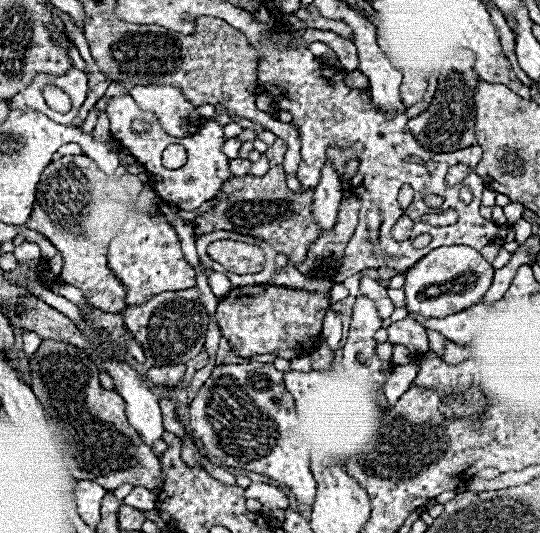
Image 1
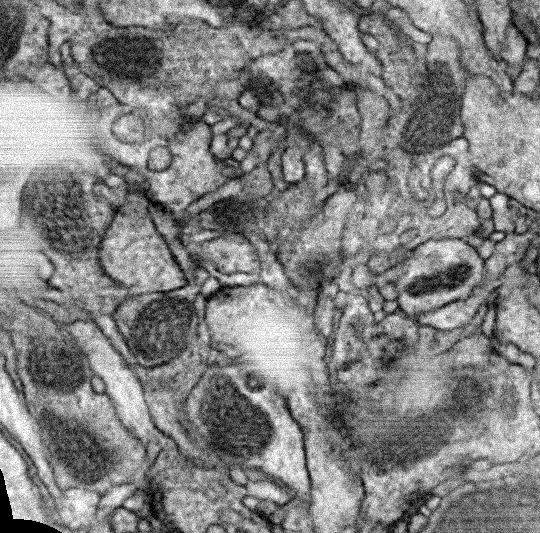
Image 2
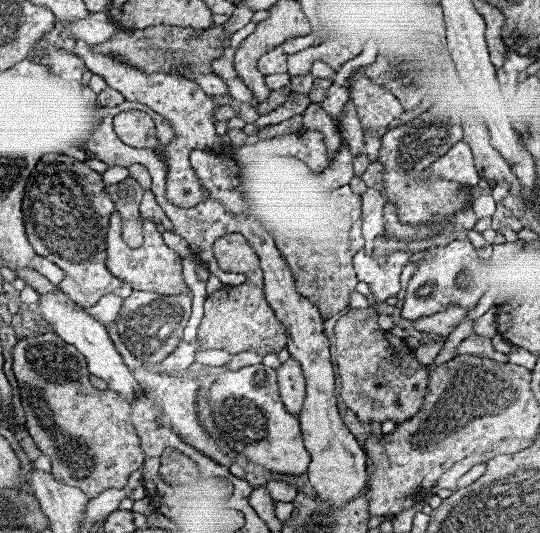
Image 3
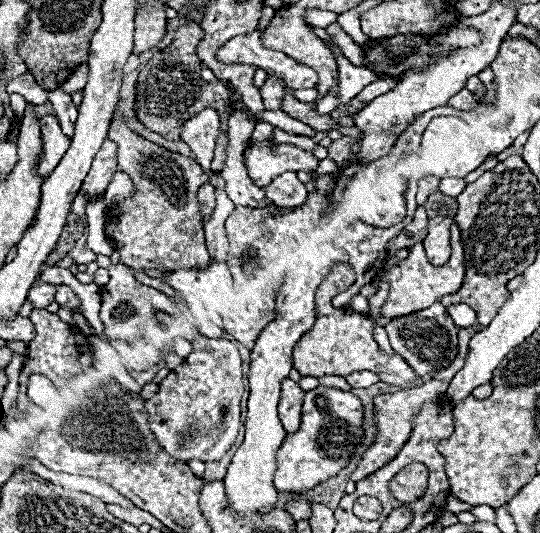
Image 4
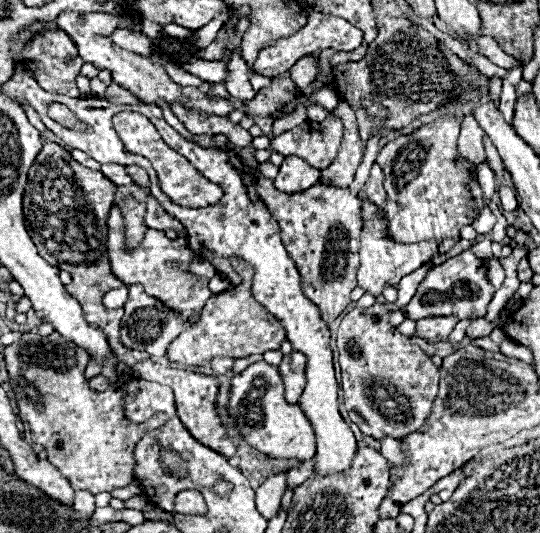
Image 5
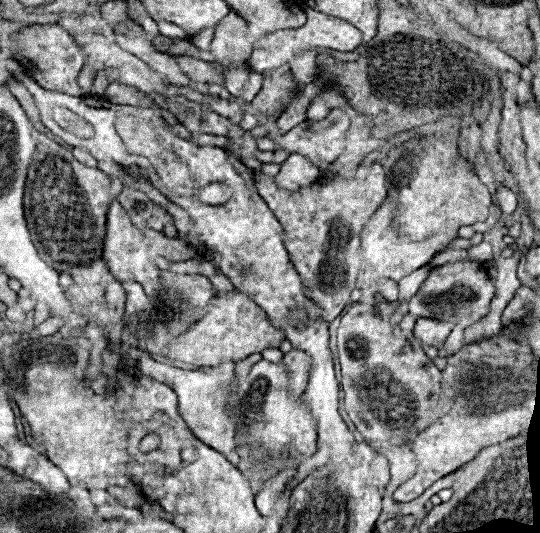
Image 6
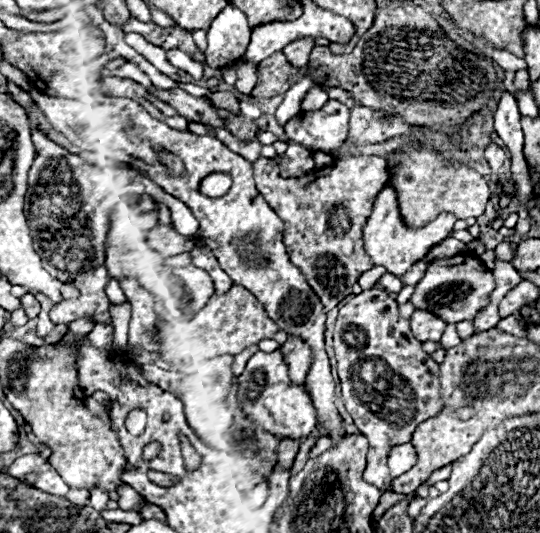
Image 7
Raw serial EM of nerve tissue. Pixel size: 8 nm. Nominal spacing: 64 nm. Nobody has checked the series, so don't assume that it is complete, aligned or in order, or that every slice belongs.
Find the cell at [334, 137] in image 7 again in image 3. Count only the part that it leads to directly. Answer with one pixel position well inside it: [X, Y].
[310, 146]

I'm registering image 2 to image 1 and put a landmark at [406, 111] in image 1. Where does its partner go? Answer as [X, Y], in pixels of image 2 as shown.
[390, 105]

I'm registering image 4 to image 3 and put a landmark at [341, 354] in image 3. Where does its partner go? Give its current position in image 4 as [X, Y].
[238, 382]

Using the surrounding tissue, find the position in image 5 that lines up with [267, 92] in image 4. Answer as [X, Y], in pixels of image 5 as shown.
[307, 76]

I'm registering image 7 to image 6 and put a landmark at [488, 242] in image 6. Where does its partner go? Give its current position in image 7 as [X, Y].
[485, 234]

